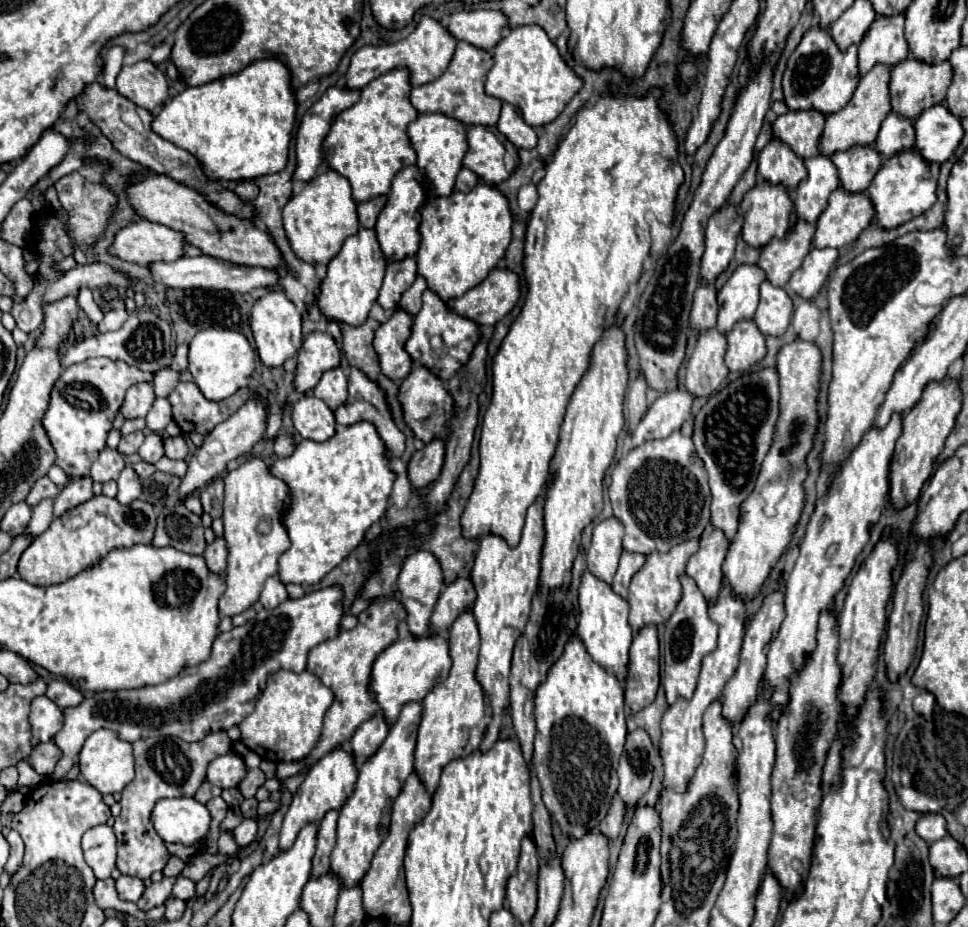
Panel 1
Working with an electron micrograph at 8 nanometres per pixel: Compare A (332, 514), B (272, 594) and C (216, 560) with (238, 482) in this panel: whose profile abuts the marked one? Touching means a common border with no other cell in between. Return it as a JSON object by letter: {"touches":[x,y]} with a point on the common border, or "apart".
{"A":{"touches":[282,513]},"B":{"touches":[262,587]},"C":{"touches":[227,554]}}

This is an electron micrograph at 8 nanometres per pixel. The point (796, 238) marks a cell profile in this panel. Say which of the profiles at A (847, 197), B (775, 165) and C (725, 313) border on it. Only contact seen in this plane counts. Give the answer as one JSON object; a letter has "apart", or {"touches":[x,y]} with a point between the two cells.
{"A":{"touches":[813,235]},"B":"apart","C":{"touches":[762,269]}}

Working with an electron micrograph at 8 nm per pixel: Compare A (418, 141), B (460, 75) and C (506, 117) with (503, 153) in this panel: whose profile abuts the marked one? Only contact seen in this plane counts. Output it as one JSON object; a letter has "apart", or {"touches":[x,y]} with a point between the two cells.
{"A":{"touches":[466,146]},"B":{"touches":[481,125]},"C":{"touches":[506,137]}}

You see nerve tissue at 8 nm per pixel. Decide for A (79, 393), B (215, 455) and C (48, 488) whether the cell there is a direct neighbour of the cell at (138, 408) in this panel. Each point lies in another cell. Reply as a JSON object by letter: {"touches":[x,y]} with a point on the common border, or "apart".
{"A":{"touches":[129,388]},"B":"apart","C":"apart"}

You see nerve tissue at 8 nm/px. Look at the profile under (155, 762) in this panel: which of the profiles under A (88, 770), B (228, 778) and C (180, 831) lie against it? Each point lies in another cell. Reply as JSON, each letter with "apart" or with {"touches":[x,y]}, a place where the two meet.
{"A":{"touches":[134,767]},"B":{"touches":[213,759]},"C":{"touches":[153,808]}}

